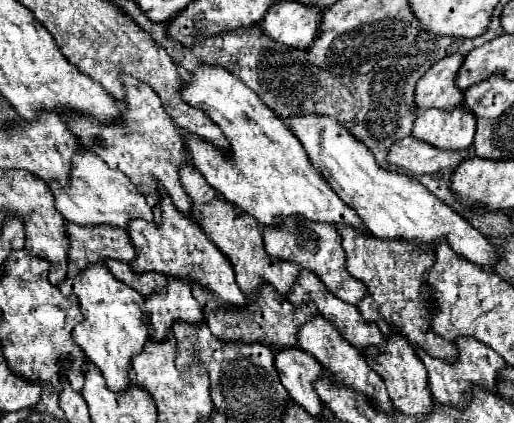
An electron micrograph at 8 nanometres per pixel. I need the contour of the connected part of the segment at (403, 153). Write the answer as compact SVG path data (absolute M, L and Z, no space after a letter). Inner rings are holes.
M406 136L406 138L402 138L402 140L398 140L398 142L392 144L392 148L388 152L388 162L394 164L394 166L398 166L404 172L410 172L410 174L430 174L430 172L438 172L438 170L450 168L450 166L456 168L468 156L470 156L468 148L460 150L458 154L450 154L450 150L438 150L436 146L430 146L428 142L422 142L422 140L414 138L414 136Z

